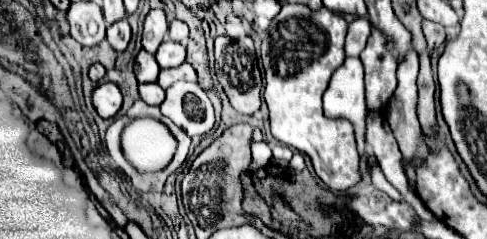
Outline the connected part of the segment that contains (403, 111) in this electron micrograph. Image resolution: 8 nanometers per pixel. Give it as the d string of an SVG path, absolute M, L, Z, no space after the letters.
M411 50L398 65L398 84L395 94L393 94L393 104L389 104L389 108L387 108L387 122L389 122L389 126L391 126L393 134L395 134L395 140L399 142L399 150L401 150L403 158L405 158L405 174L407 174L409 188L411 188L413 194L417 194L417 190L415 190L415 172L417 172L417 168L427 160L427 146L425 146L425 140L423 140L423 134L421 134L421 126L419 126L419 122L417 122L418 72L418 54Z

